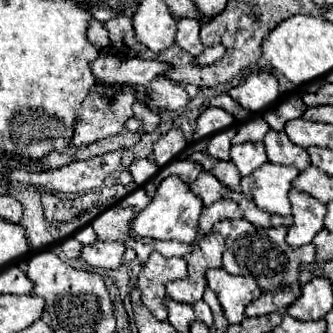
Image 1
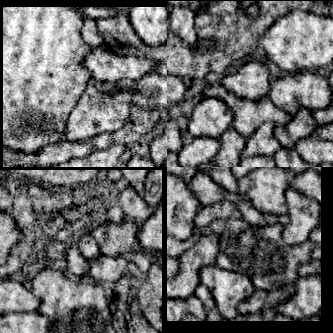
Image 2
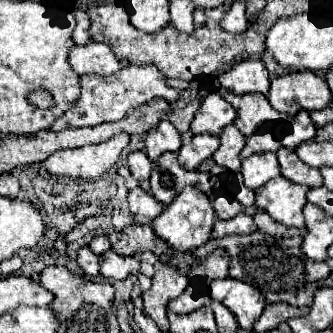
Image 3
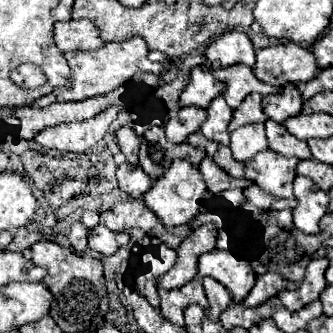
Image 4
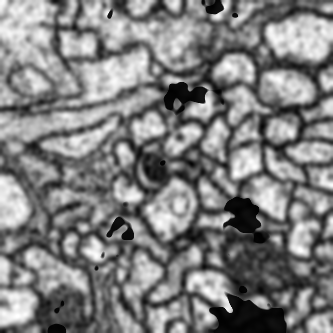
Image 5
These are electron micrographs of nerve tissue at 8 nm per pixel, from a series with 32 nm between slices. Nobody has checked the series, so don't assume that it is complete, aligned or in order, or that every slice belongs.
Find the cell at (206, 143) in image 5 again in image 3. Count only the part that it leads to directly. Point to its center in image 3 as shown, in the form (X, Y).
(228, 156)

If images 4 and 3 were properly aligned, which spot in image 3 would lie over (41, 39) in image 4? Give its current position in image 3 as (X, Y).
(55, 63)

